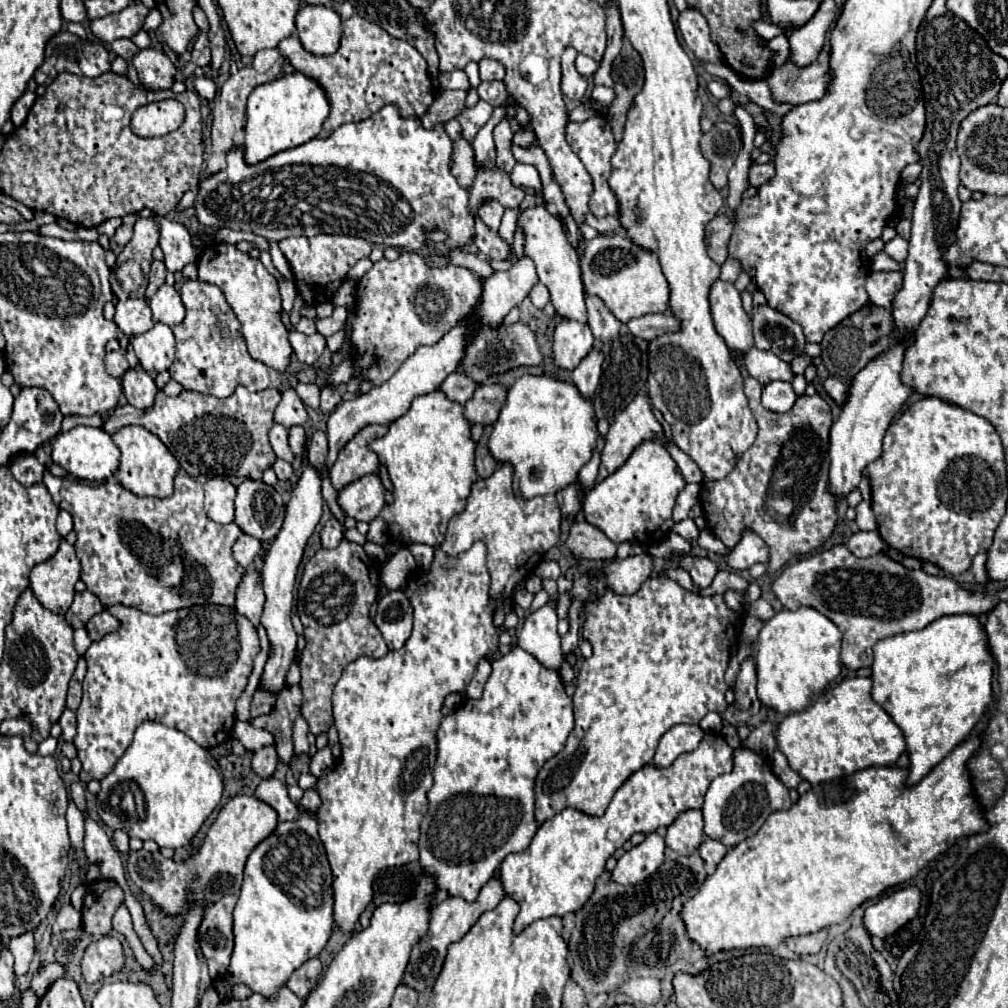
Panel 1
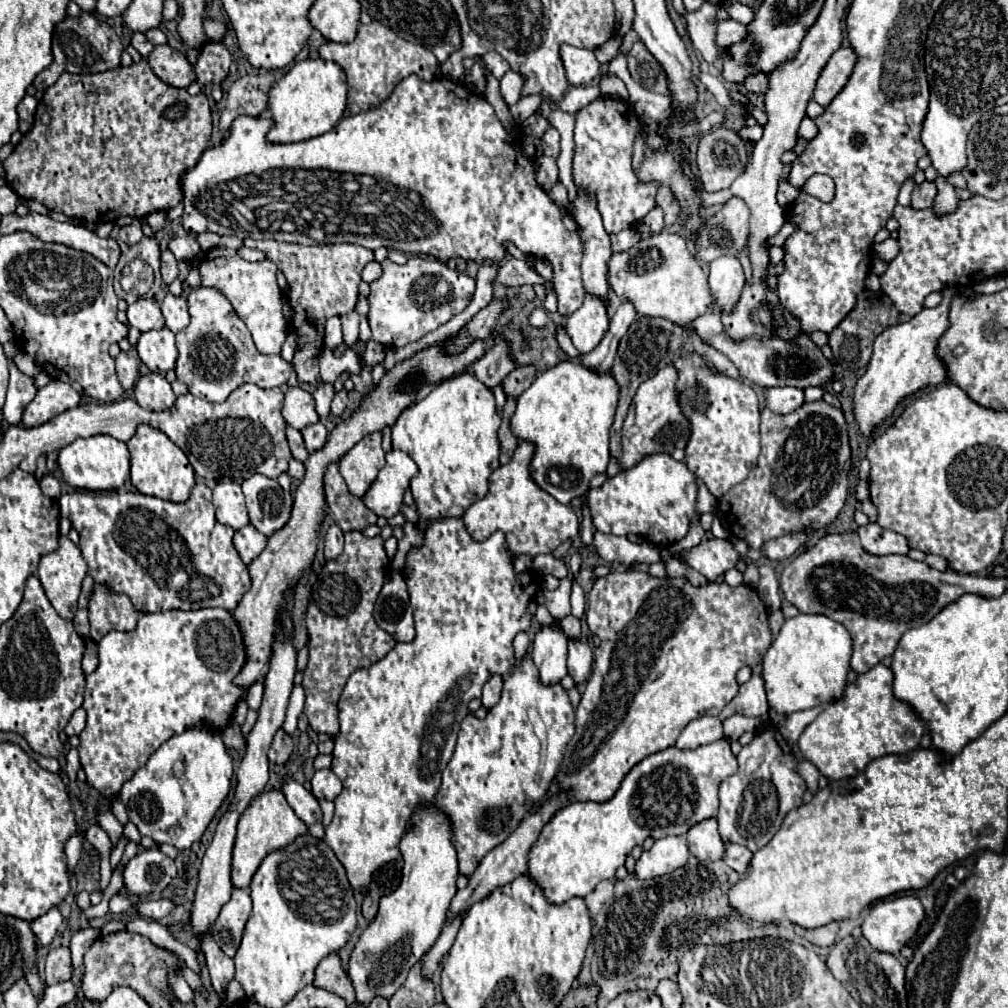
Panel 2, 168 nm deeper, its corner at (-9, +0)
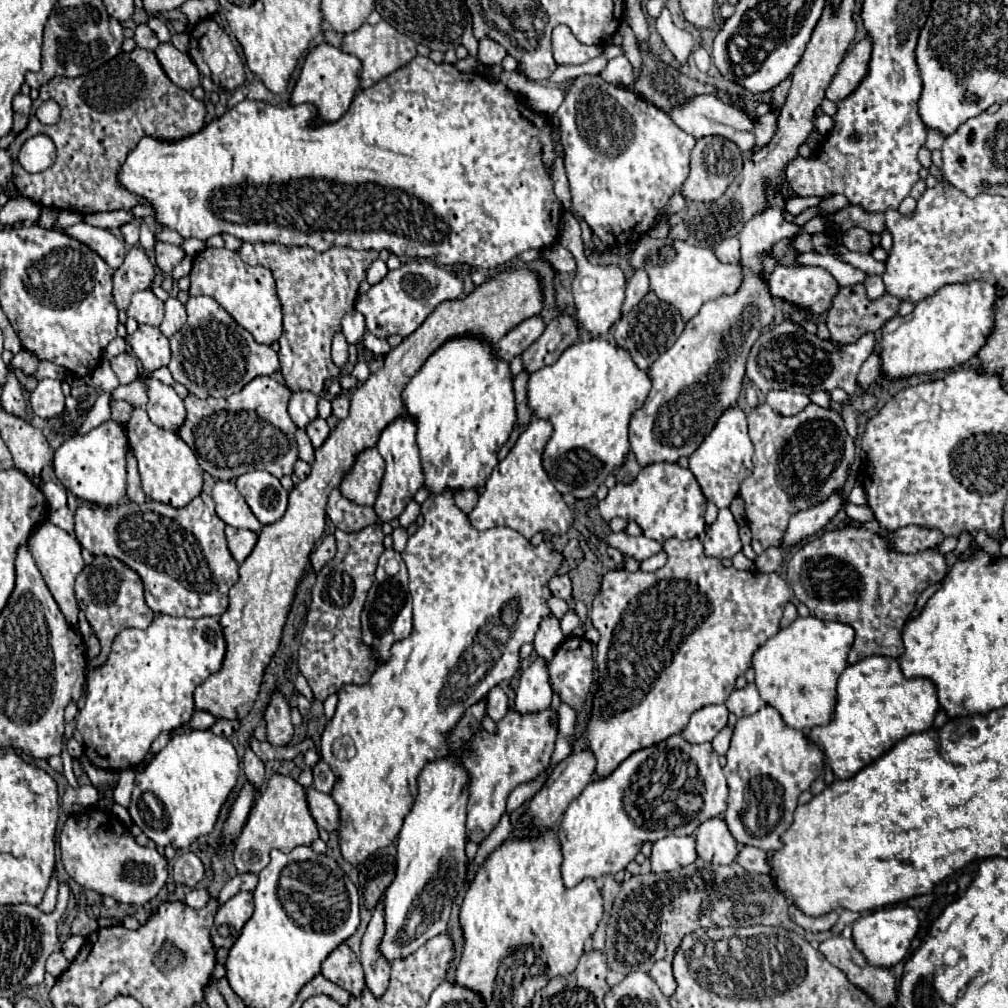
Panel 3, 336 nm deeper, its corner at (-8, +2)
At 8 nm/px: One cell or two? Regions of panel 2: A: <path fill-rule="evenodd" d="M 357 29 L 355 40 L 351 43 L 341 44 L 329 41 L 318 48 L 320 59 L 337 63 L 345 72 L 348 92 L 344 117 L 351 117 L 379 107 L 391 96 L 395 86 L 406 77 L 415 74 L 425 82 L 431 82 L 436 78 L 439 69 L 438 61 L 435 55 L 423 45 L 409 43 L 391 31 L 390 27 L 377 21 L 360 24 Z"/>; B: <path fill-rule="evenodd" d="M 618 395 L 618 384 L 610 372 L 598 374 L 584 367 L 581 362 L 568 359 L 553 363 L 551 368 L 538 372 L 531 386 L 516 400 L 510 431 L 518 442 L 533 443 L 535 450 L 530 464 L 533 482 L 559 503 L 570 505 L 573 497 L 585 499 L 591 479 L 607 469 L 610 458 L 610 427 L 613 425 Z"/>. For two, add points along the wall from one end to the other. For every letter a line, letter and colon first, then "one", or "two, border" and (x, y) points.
A: one
B: one

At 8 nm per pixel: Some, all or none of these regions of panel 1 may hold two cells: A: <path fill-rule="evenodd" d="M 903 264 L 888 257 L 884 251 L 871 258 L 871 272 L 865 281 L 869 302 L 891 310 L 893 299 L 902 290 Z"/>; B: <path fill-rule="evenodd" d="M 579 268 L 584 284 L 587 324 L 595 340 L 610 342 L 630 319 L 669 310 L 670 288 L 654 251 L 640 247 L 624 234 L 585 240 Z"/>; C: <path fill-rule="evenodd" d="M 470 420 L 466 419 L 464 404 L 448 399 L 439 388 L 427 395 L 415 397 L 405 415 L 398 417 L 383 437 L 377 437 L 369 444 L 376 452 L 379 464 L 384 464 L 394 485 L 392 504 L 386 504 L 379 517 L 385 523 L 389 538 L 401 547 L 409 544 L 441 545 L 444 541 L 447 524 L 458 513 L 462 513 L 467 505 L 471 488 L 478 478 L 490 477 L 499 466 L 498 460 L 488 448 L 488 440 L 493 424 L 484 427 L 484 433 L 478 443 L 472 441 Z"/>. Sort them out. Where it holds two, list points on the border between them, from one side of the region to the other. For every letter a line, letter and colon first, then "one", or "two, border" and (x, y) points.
A: two, border (902, 270), (886, 270), (871, 272)
B: two, border (585, 294), (595, 294), (622, 326)
C: two, border (477, 443), (474, 449), (474, 465), (479, 477)

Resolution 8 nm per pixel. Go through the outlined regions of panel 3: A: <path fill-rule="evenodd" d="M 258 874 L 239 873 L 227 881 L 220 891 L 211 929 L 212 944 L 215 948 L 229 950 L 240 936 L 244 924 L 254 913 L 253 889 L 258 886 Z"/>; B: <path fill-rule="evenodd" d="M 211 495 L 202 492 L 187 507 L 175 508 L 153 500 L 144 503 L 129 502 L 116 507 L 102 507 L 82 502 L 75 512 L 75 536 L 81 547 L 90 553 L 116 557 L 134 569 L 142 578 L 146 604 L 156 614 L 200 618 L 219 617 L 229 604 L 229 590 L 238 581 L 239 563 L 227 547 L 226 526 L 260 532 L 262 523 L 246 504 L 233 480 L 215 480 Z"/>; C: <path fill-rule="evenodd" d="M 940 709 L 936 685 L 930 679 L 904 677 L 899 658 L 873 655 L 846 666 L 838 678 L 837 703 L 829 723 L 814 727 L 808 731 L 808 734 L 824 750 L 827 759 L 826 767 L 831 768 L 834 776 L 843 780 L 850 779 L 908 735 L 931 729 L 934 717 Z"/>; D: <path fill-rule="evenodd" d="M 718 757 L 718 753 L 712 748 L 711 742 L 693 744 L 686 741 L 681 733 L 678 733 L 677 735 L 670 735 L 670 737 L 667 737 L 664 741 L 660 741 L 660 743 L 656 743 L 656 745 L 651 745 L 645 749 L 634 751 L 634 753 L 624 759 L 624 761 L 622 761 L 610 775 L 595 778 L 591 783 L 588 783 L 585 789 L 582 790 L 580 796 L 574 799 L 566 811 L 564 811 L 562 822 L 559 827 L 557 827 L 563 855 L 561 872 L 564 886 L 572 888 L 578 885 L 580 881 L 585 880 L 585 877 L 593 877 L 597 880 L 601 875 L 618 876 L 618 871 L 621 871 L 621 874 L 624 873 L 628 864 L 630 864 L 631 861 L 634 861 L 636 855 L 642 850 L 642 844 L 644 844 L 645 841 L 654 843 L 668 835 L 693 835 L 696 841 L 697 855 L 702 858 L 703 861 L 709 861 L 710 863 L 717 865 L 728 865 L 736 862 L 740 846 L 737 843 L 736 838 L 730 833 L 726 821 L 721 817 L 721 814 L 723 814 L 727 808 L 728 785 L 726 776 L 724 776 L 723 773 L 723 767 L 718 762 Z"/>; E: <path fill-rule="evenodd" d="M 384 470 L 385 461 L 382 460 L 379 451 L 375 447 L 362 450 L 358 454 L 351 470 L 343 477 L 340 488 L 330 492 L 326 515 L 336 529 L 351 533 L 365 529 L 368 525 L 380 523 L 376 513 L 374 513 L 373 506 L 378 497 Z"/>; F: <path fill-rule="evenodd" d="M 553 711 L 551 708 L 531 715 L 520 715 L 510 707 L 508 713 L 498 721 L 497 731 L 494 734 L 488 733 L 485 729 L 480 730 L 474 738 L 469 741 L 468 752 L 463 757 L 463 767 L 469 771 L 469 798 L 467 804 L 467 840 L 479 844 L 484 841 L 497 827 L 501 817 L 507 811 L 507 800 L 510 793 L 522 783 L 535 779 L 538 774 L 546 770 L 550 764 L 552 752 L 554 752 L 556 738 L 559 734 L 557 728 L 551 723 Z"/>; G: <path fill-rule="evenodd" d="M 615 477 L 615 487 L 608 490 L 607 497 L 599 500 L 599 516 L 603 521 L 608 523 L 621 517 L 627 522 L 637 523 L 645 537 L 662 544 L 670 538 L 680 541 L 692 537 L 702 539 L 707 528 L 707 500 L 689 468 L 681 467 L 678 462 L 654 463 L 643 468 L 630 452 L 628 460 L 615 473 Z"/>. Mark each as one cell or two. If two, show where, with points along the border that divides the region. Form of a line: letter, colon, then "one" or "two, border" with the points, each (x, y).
A: two, border (252, 892), (240, 890), (223, 903), (218, 904)
B: two, border (211, 495), (214, 501), (215, 512), (227, 525)
C: one
D: two, border (720, 816), (713, 816), (705, 820), (693, 834)
E: two, border (339, 488), (339, 492), (350, 500), (357, 504), (372, 507)
F: one
G: two, border (642, 467), (630, 482), (625, 484), (617, 483)

